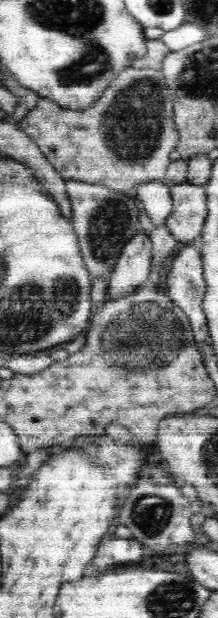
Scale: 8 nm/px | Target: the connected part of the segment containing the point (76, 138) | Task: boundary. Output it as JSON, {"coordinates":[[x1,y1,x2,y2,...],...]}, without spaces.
{"coordinates":[[131,66,125,68,101,94,101,99,89,108,70,110,54,100,39,97,35,108,16,124,37,143,43,156,66,181,101,184,114,191,127,192,141,183,160,181,171,164,169,154,176,149,179,138,171,100,170,88,161,70]]}

